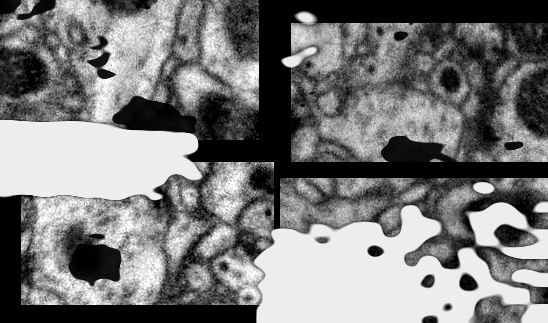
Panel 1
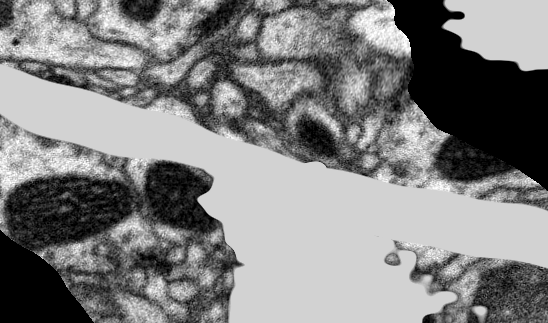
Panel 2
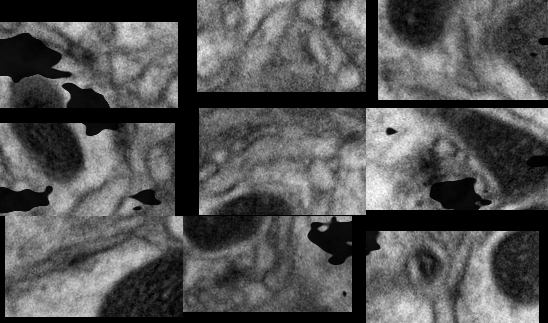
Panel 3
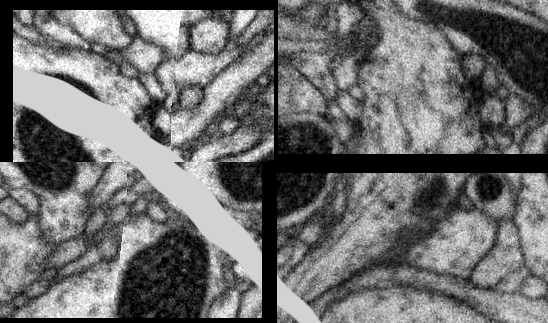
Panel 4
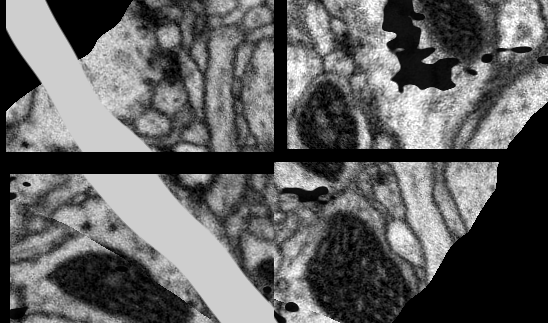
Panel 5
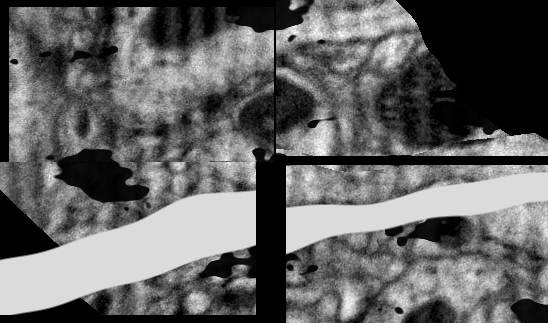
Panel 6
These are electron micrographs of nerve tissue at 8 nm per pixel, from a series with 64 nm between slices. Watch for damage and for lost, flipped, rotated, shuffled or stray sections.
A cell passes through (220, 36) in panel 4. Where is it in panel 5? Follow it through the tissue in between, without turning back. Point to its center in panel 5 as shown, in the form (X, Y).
(170, 98)

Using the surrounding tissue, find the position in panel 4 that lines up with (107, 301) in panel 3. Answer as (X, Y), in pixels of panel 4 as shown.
(129, 277)

